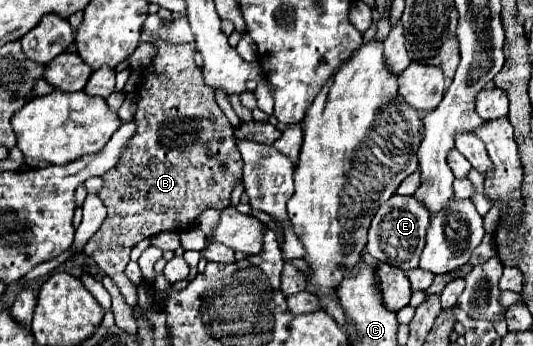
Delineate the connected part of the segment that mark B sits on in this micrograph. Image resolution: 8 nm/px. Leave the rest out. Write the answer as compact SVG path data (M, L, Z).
M154 39L152 45L158 45L158 53L156 53L156 57L152 59L148 71L142 73L142 83L140 83L140 87L138 87L138 103L136 103L136 113L134 113L136 135L132 137L132 143L128 143L128 147L124 147L124 155L120 157L120 163L116 163L116 167L112 167L112 171L106 171L106 173L102 175L104 187L100 189L100 199L104 201L104 205L106 205L106 209L108 209L108 217L104 219L102 227L98 229L98 233L96 233L96 235L88 241L88 245L84 247L84 253L86 253L90 259L94 259L96 265L98 265L108 277L112 277L112 279L116 281L116 285L120 287L120 291L122 291L122 295L124 295L124 301L126 301L130 307L134 307L136 301L138 301L138 297L136 297L138 287L124 275L124 269L126 269L126 265L128 265L132 247L134 247L136 243L148 239L148 237L154 237L154 235L160 233L160 231L186 231L186 229L190 229L190 227L194 225L196 217L198 217L202 211L206 211L206 209L218 209L218 211L220 211L220 209L226 209L226 207L230 205L232 189L234 189L234 185L238 183L238 179L242 177L242 159L240 159L240 151L236 151L236 139L234 139L234 133L232 133L232 125L228 123L228 119L226 119L226 115L222 113L222 109L216 105L212 87L208 87L208 85L204 83L204 77L200 75L200 69L198 69L196 63L194 63L194 45L188 45L188 43L184 43L184 45L172 45L172 43L164 43L162 39Z

